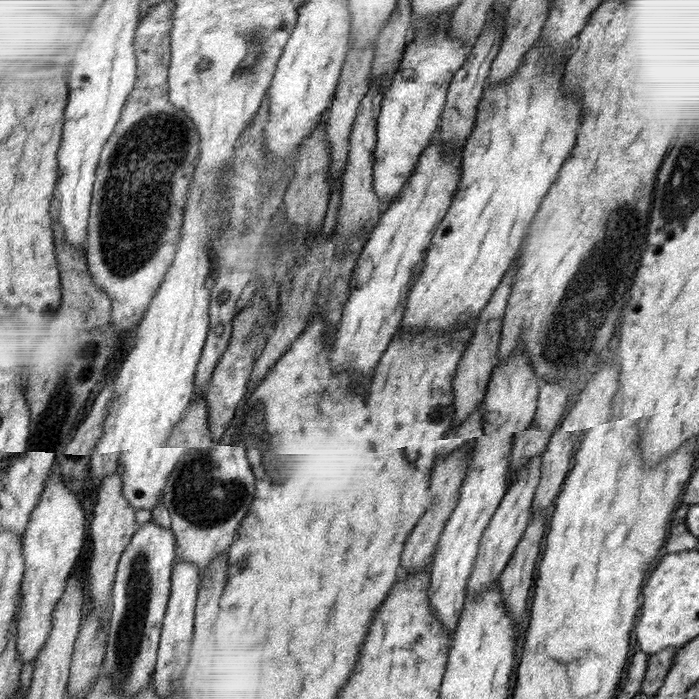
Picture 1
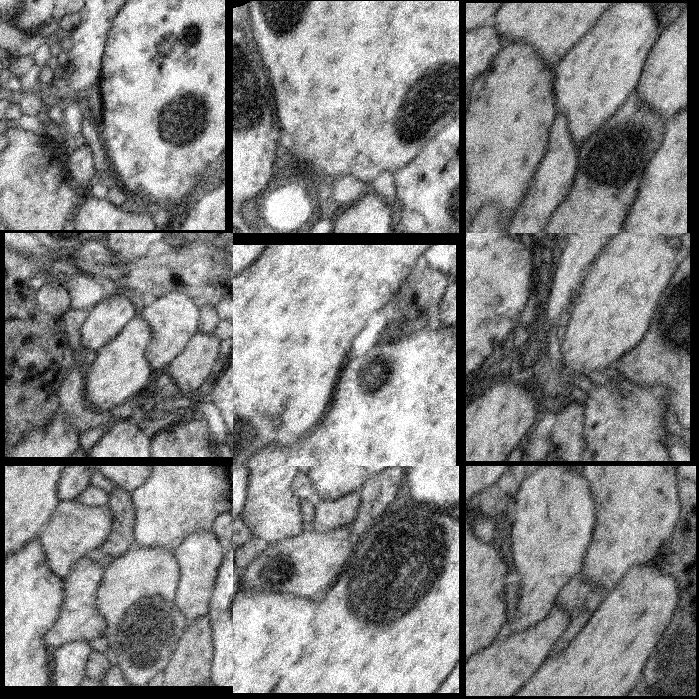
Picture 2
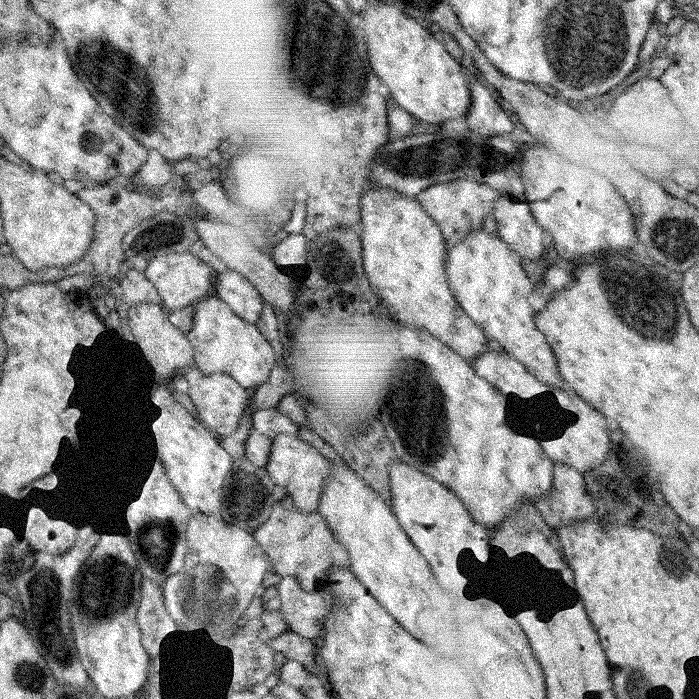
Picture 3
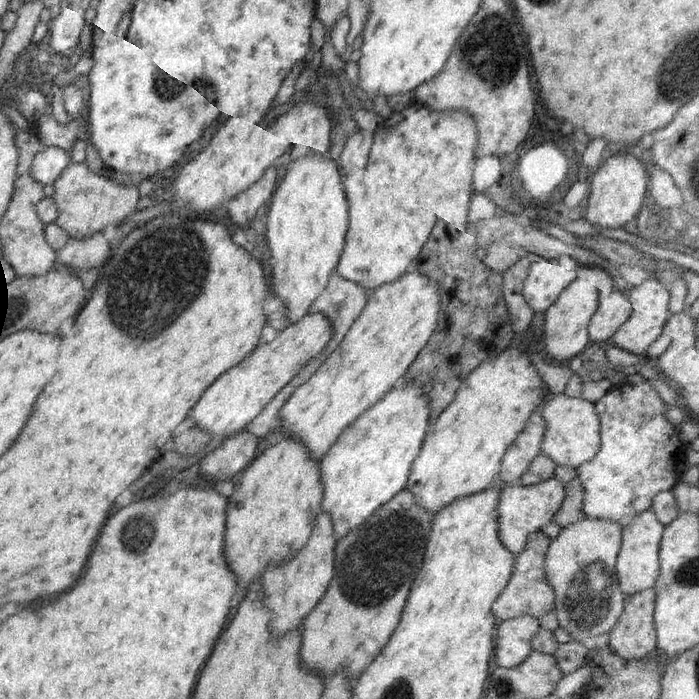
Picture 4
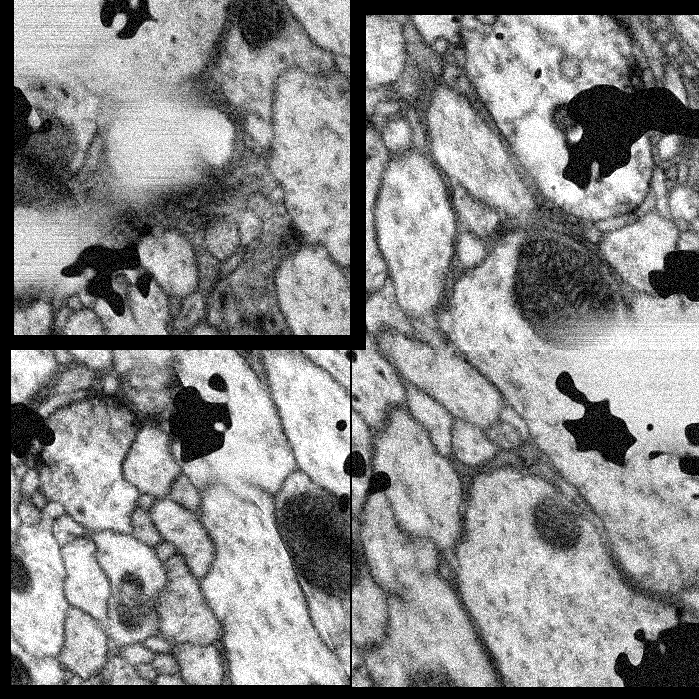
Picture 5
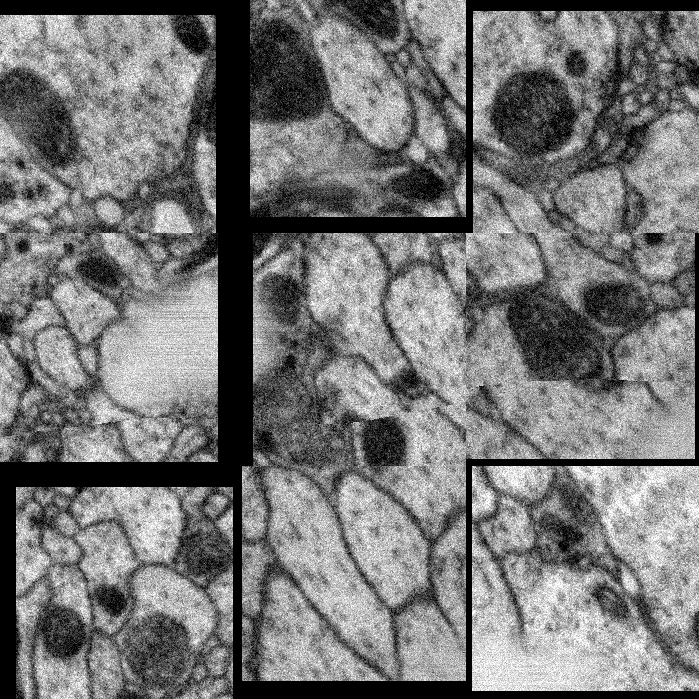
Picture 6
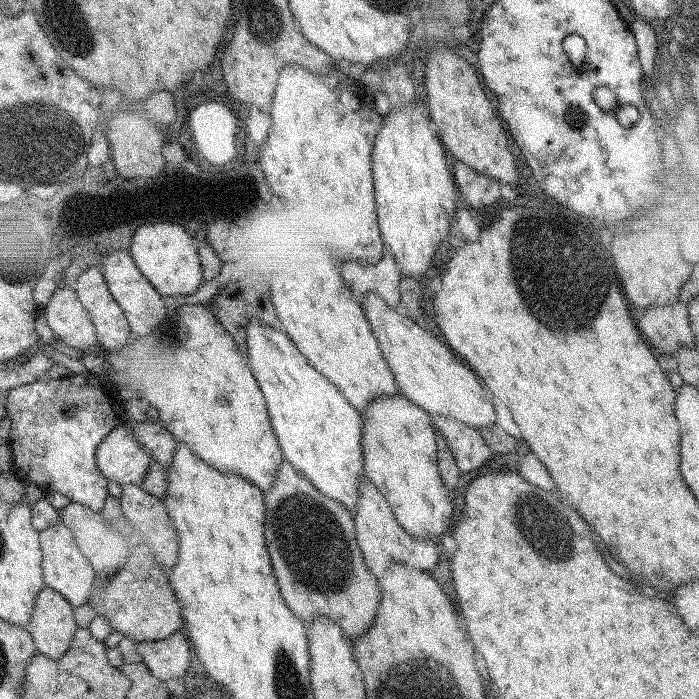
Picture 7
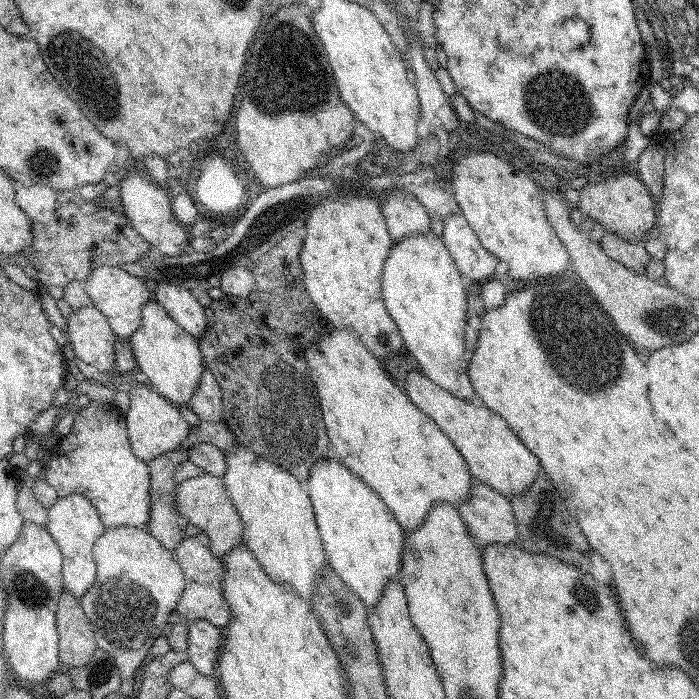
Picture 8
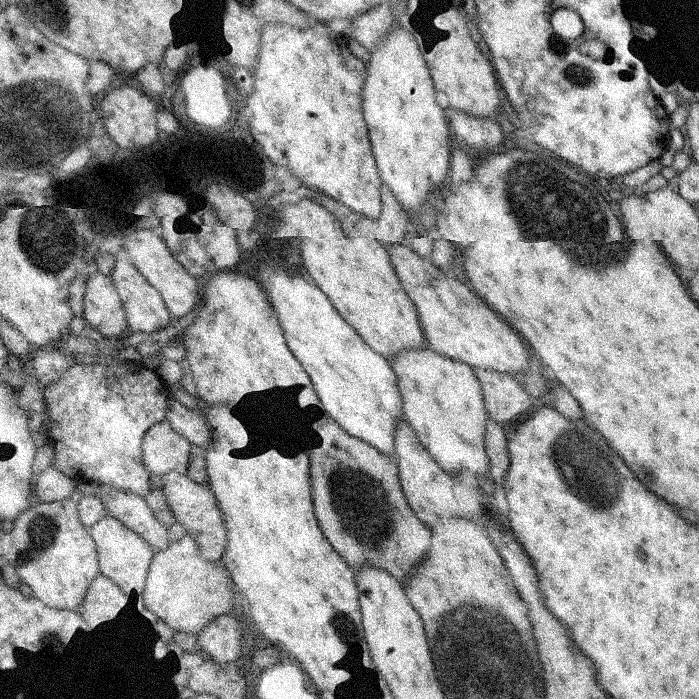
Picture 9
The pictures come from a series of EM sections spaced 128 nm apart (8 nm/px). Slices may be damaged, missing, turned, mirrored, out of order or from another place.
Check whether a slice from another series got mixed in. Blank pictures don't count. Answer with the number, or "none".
1

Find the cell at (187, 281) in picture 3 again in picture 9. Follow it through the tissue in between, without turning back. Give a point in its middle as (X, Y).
(146, 310)

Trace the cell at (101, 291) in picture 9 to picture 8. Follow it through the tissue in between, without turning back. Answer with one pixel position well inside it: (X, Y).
(89, 331)

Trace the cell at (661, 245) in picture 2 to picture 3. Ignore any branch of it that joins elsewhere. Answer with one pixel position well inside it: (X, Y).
(426, 82)

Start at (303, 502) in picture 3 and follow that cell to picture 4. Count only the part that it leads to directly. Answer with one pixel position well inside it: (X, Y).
(521, 509)

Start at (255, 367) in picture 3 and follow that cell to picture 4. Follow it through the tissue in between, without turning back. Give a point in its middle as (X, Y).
(565, 325)

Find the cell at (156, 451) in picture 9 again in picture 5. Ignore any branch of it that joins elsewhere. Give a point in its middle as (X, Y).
(150, 467)

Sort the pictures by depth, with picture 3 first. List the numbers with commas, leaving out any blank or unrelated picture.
3, 6, 8, 2, 4, 5, 7, 9

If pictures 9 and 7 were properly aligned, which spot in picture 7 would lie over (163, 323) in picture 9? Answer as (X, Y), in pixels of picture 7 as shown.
(121, 336)

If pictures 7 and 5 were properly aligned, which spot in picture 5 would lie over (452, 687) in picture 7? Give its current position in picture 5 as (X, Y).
(454, 669)

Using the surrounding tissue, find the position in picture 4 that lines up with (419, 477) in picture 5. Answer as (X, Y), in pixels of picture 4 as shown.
(286, 473)

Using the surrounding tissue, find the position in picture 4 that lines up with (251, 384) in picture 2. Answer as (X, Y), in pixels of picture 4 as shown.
(5, 556)

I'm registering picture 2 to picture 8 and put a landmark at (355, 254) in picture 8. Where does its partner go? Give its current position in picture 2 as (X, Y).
(619, 511)

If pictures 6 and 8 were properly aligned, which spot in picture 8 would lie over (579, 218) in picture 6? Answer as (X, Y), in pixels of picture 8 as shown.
(601, 208)

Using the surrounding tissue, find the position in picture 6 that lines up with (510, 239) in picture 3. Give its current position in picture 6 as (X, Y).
(460, 296)

